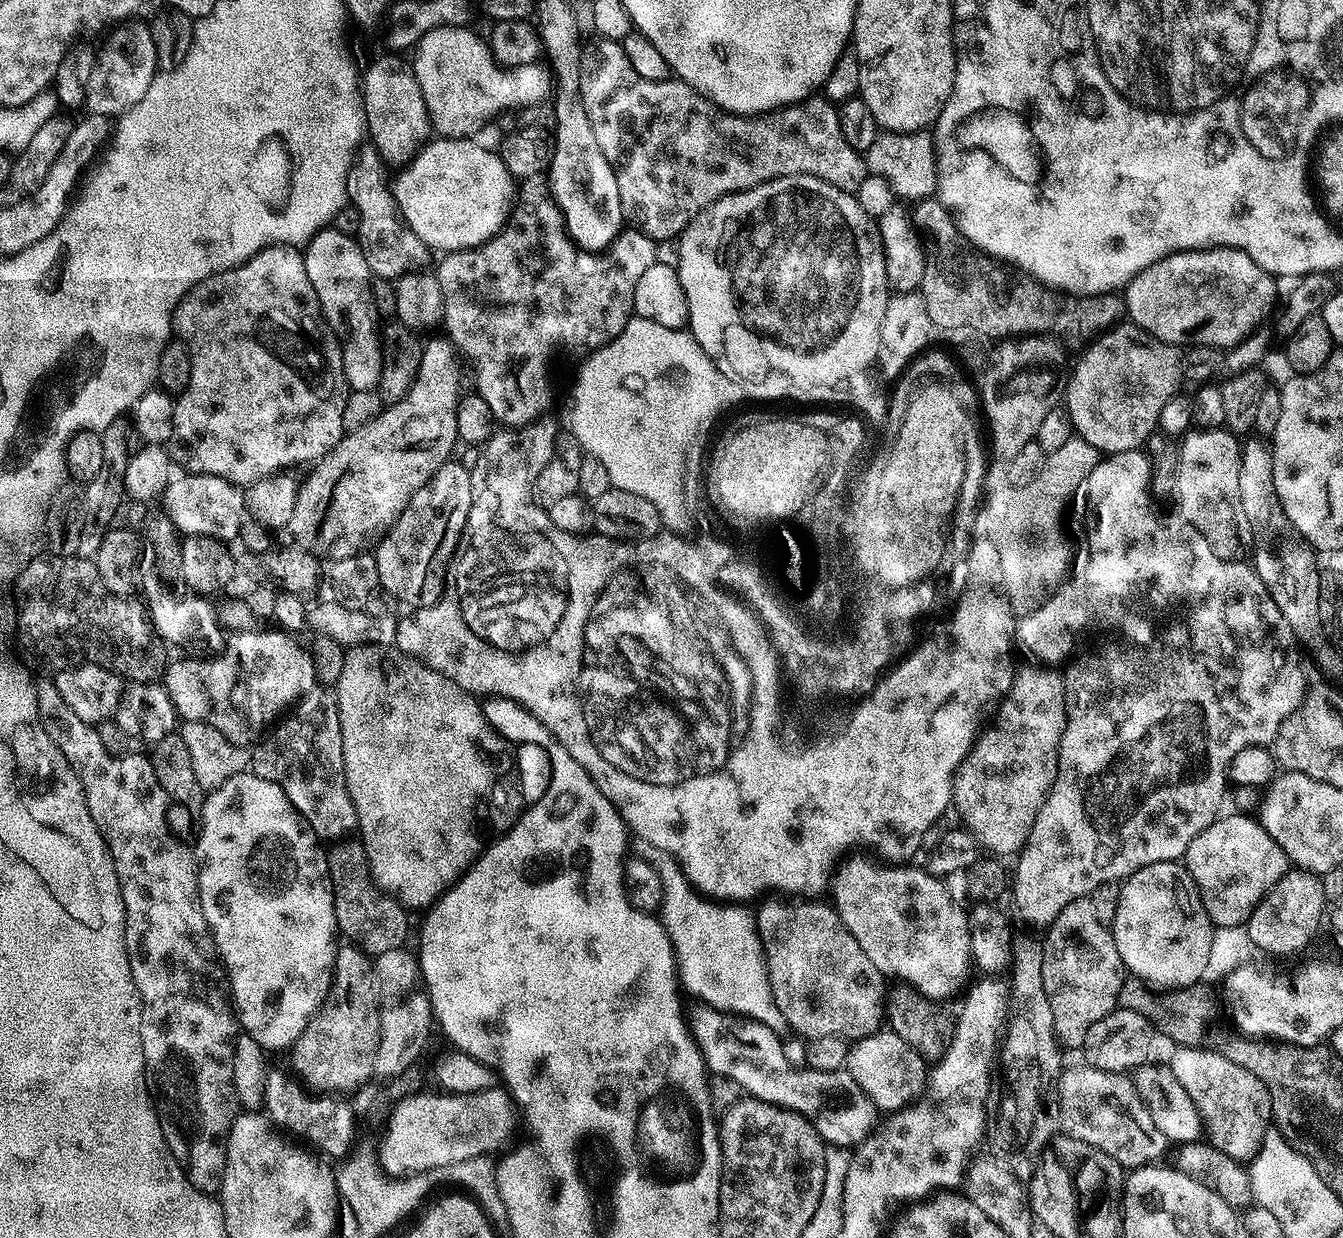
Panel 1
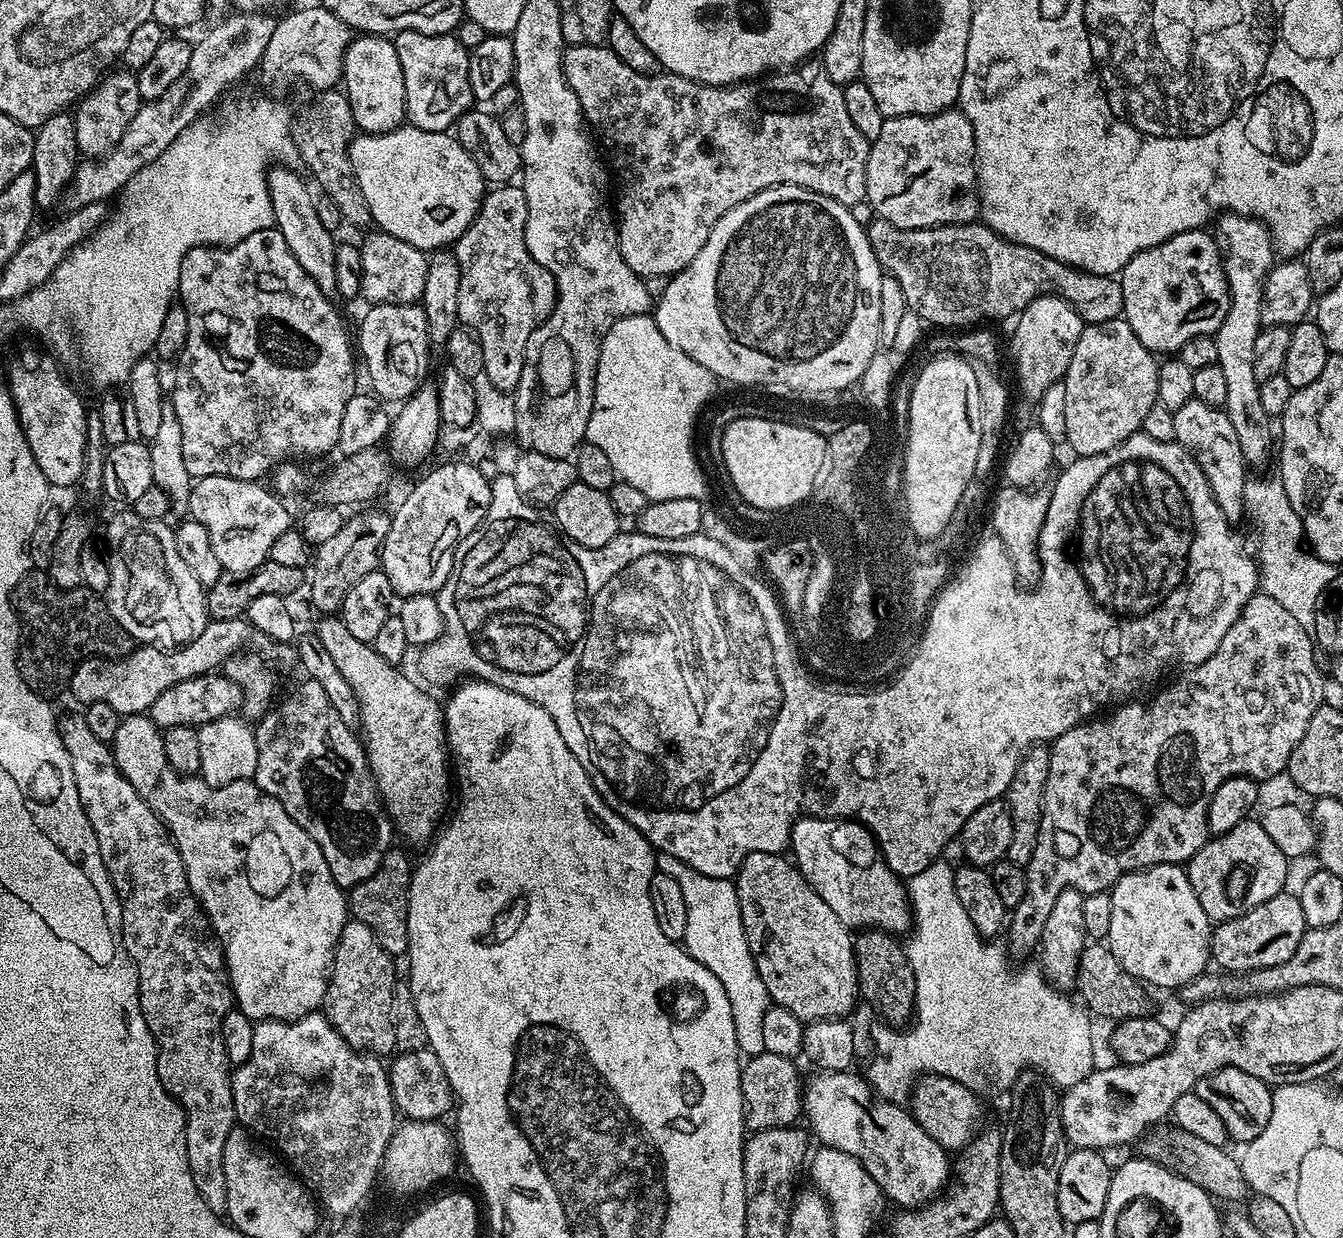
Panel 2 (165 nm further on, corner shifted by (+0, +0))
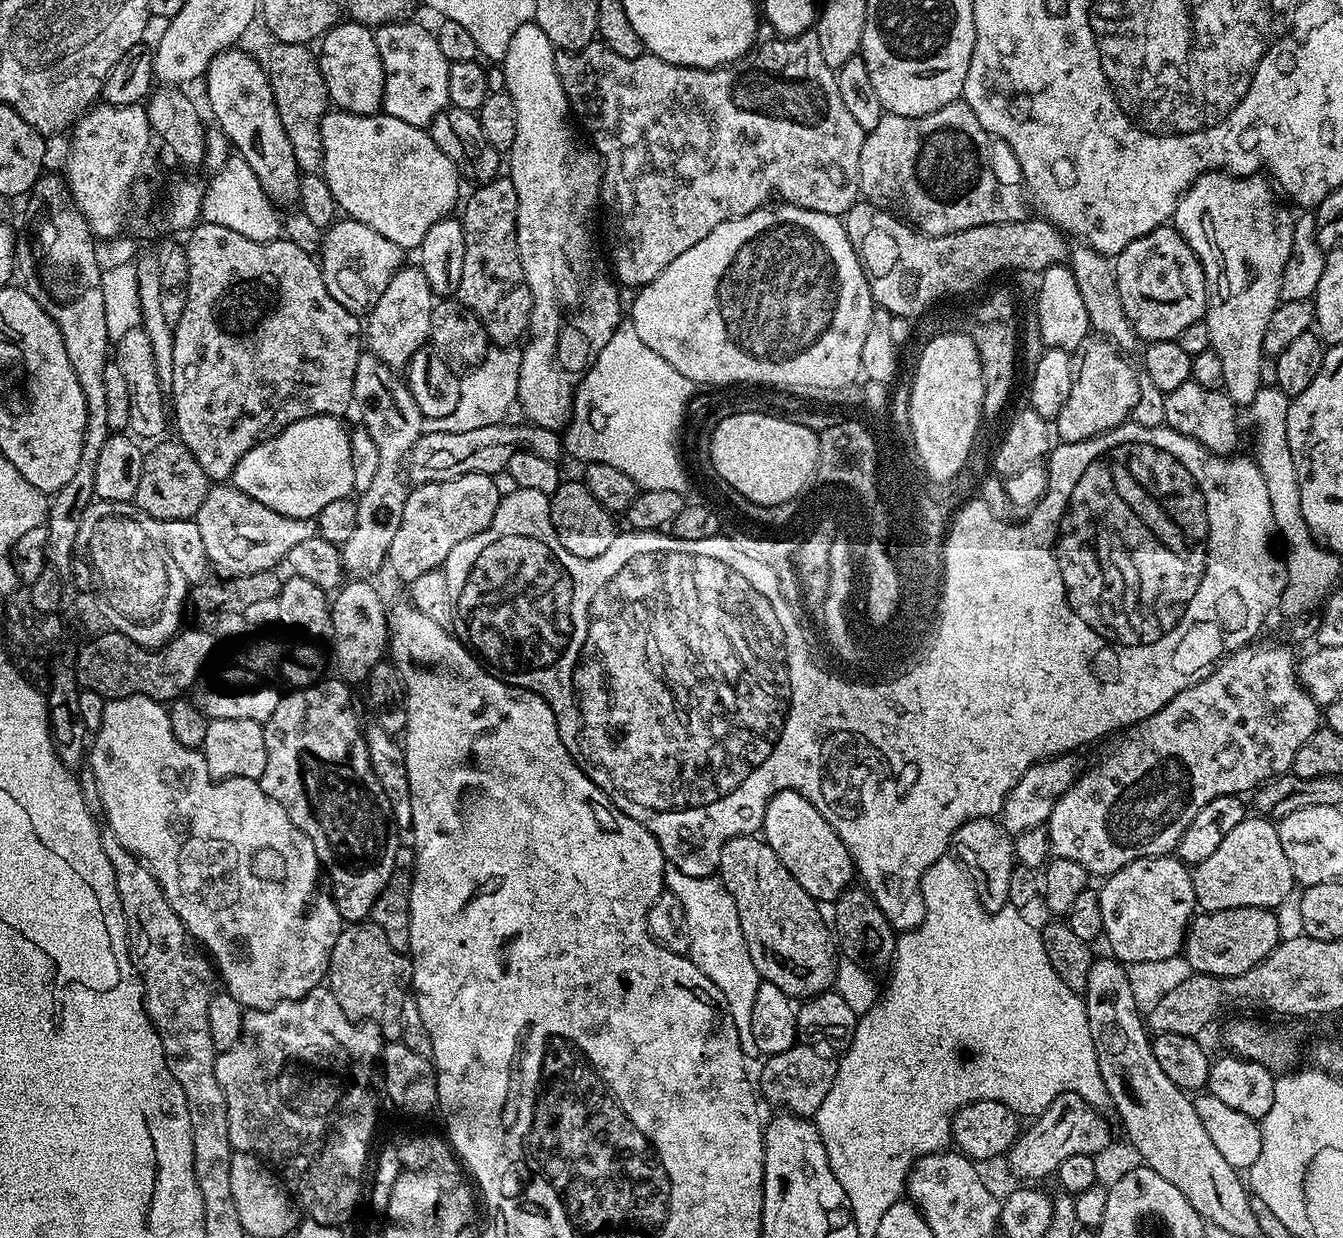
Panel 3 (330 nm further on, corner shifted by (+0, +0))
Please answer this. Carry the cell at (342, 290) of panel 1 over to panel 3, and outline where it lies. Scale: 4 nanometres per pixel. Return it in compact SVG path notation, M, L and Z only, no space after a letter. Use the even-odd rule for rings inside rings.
M239 47L227 48L210 62L202 77L208 91L208 108L216 119L219 131L224 133L229 145L254 170L262 190L269 200L283 206L300 194L301 171L294 158L294 146L286 138L282 118L276 109L276 96L265 65Z

